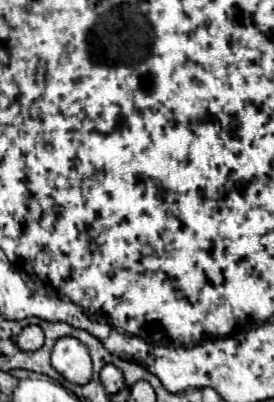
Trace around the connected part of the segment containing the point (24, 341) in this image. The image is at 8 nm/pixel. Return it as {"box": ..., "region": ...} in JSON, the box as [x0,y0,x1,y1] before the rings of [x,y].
{"box":[17,326,45,352],"region":[[[25,326],[17,338],[17,344],[21,350],[33,352],[33,350],[39,350],[43,346],[43,338],[45,336],[43,336],[43,330],[39,326]]]}

